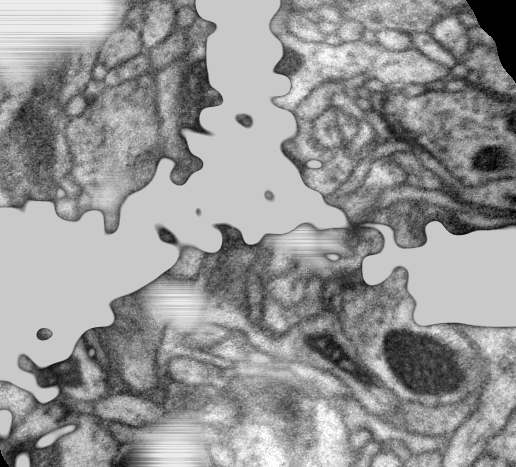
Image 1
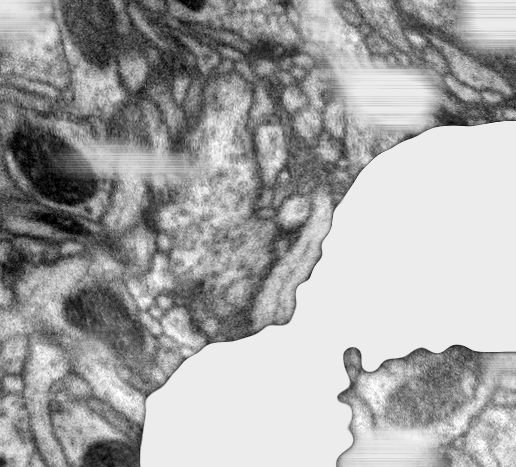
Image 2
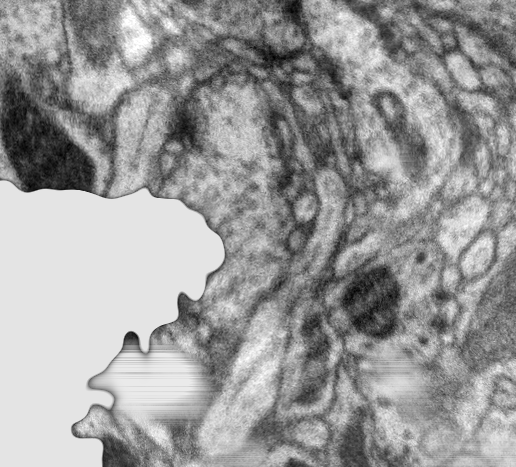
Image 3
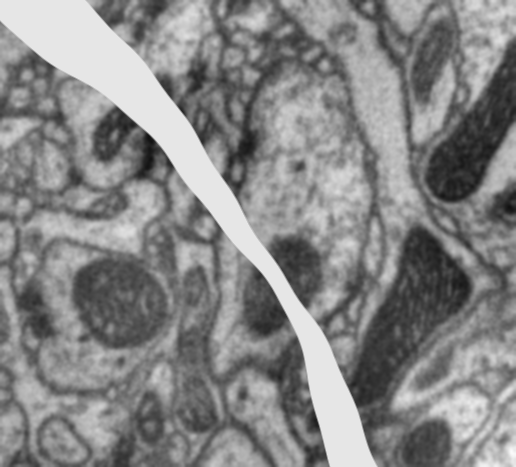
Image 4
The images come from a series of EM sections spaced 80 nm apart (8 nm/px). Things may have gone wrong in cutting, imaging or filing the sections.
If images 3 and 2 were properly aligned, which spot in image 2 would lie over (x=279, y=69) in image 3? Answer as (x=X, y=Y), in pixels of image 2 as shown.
(x=272, y=64)

